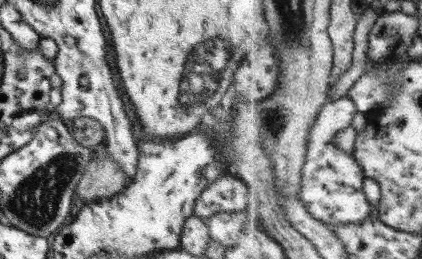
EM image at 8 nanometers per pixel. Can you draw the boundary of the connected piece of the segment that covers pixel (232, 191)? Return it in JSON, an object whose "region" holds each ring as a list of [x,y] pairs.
{"region":[[[223,172],[208,184],[196,198],[194,215],[200,219],[220,212],[239,212],[251,204],[250,192],[244,183],[233,175]]]}

